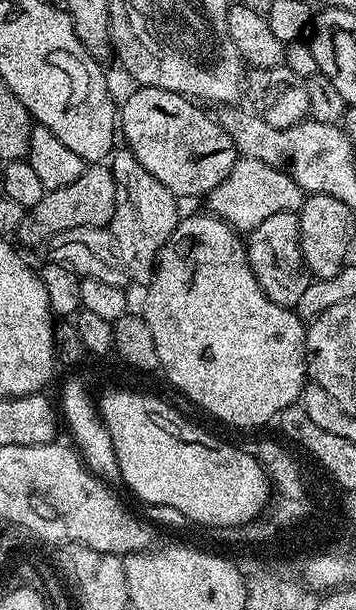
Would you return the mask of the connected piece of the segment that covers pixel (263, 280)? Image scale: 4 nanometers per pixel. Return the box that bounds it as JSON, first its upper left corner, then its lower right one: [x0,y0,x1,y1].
[247,211,314,308]

